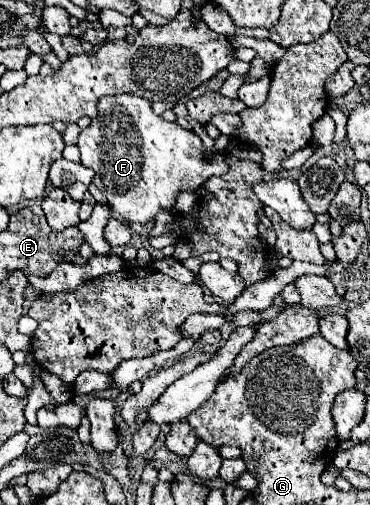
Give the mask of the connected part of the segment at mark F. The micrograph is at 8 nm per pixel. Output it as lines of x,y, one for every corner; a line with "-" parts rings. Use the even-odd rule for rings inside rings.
114,95
106,97
98,105
100,115
92,119
92,125
84,129
78,137
78,149
82,153
82,165
94,169
94,185
106,195
112,217
118,217
126,223
152,223
162,209
172,209
180,191
198,191
210,177
224,175
228,171
228,161
224,153
212,151
212,155
204,153
202,139
188,129
182,129
178,123
164,121
154,115
148,99
140,99
134,95

